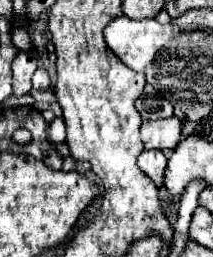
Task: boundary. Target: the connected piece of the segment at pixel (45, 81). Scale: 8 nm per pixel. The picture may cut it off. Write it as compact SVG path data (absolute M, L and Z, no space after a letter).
M38 68L38 70L34 72L34 76L32 76L32 86L34 86L36 90L48 90L48 86L50 86L50 76L48 76L48 72L46 72L44 68Z

